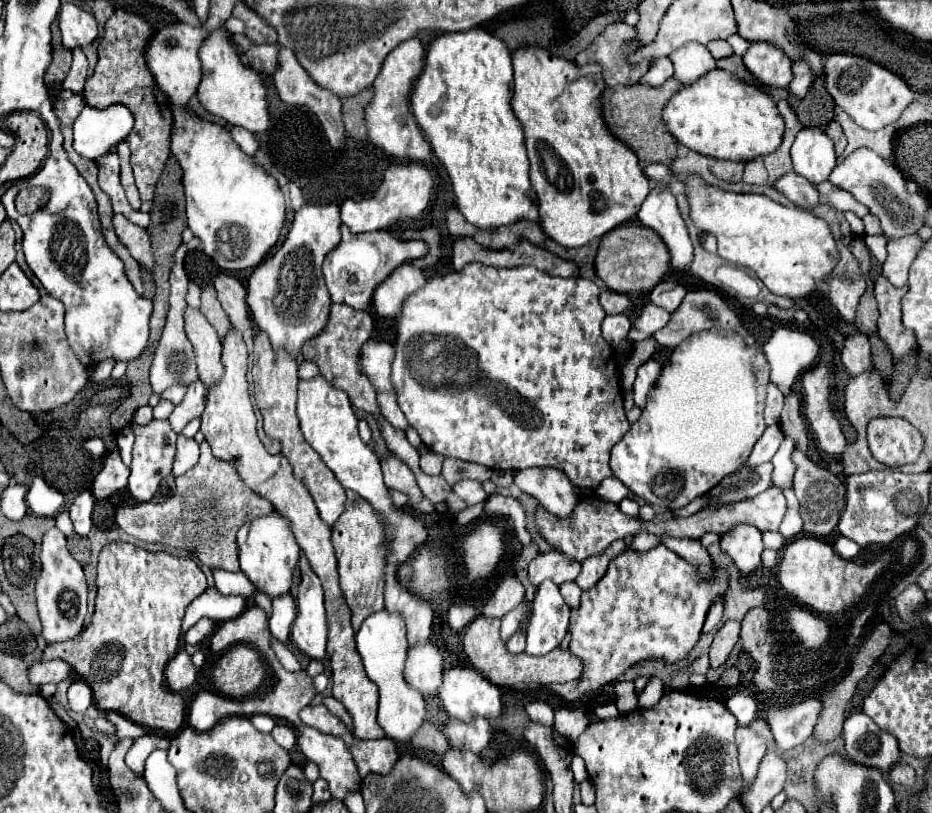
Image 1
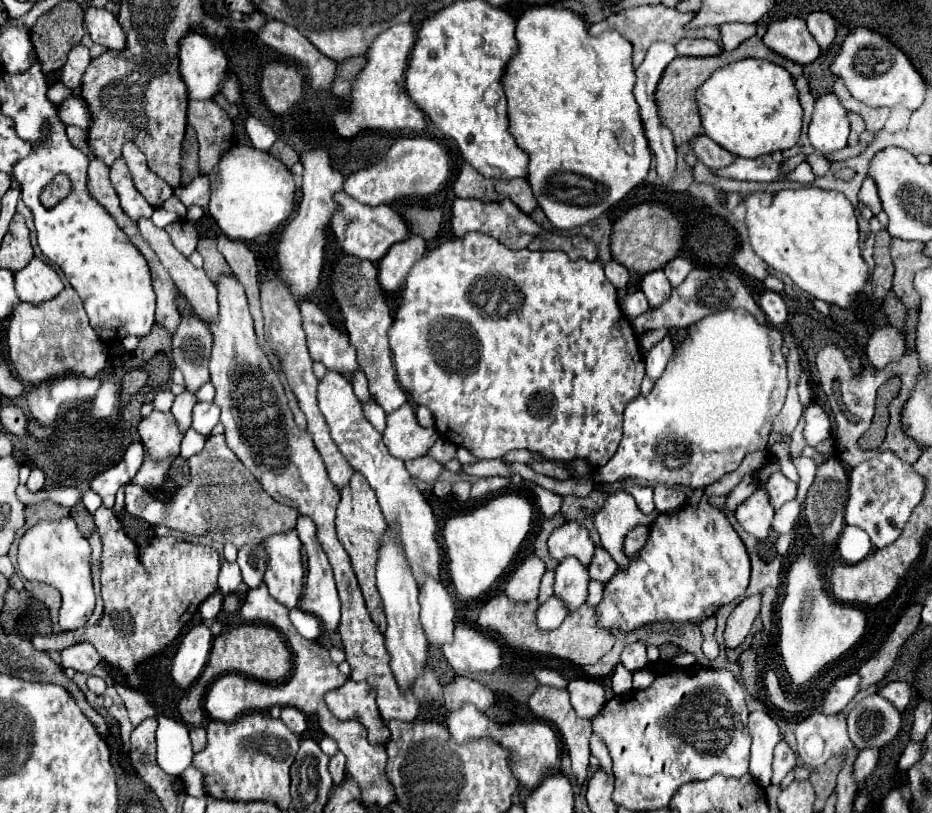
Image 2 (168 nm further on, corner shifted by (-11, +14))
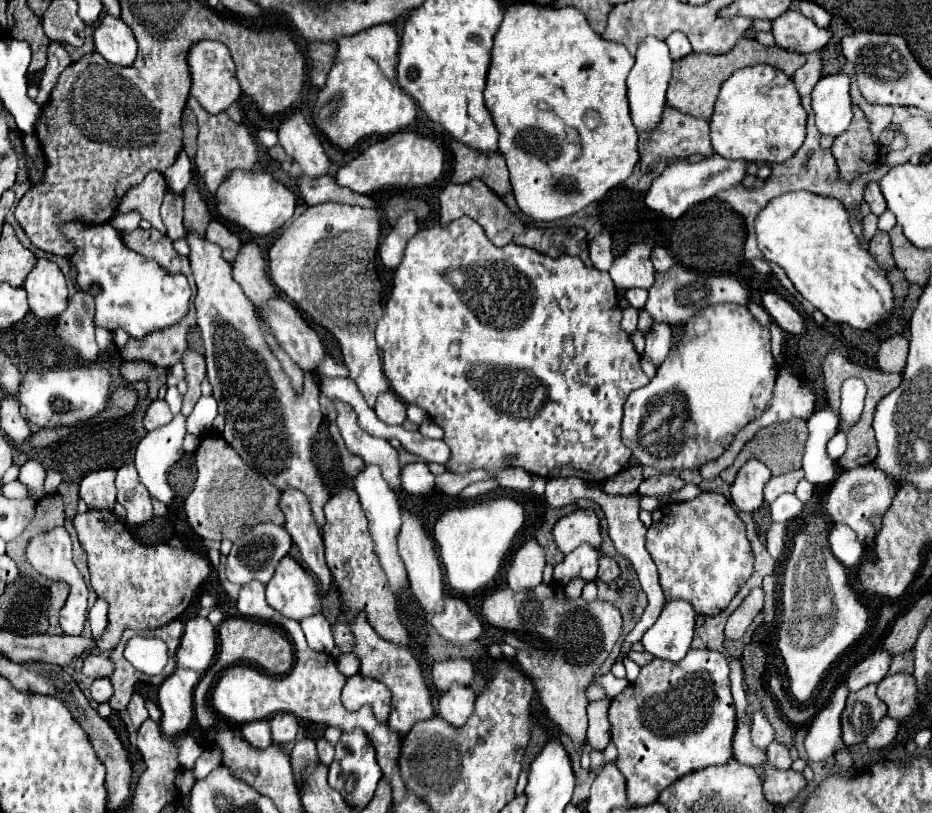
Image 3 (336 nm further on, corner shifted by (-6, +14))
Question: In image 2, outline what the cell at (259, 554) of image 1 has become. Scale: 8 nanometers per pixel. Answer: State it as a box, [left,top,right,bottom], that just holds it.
[264,530,304,608]

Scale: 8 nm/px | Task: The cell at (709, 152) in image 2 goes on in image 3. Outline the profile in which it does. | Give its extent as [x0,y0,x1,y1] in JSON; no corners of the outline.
[639,106,715,172]

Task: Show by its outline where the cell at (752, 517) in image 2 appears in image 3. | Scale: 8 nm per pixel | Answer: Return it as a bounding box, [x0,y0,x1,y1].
[731,460,771,514]

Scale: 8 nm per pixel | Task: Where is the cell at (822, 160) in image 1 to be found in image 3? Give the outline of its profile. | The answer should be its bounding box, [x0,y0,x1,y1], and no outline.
[811,72,851,138]

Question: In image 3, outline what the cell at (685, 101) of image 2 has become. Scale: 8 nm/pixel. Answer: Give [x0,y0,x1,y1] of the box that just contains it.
[667,38,805,120]

